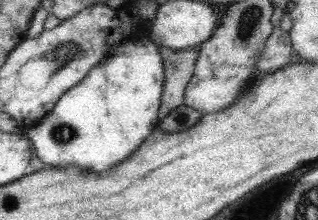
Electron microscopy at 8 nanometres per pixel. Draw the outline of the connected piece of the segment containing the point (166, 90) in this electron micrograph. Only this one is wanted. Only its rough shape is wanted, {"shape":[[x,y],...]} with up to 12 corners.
{"shape":[[198,46],[159,47],[164,65],[159,119],[182,104]]}

